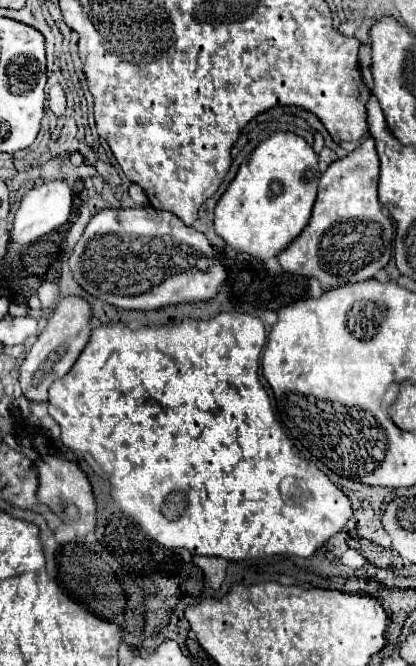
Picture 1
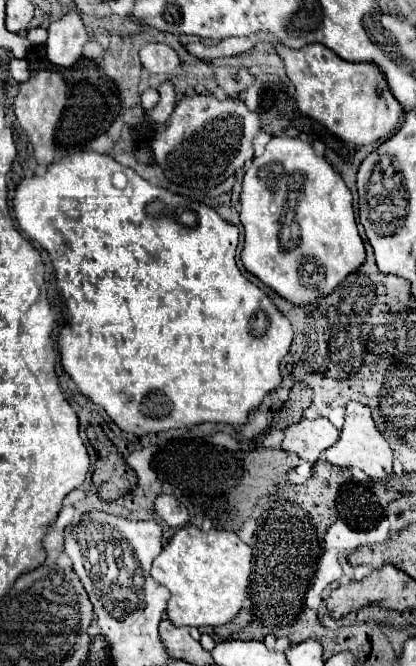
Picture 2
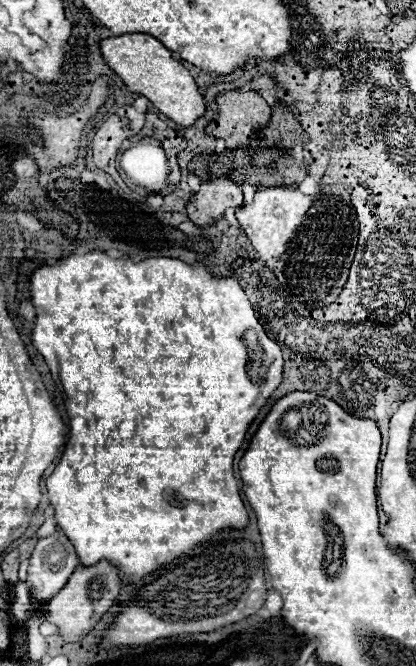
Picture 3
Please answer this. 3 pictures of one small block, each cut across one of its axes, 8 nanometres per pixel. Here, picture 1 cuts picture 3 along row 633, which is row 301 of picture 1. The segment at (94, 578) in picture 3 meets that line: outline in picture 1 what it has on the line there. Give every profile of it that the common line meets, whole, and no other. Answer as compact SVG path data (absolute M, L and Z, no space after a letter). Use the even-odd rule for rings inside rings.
M66 296L58 302L46 328L42 330L42 334L38 336L38 340L26 354L24 364L20 368L20 388L26 398L36 400L36 402L42 402L48 398L50 384L56 378L62 378L72 368L80 350L86 346L86 342L90 338L90 330L92 330L90 320L92 320L92 306L84 298Z

